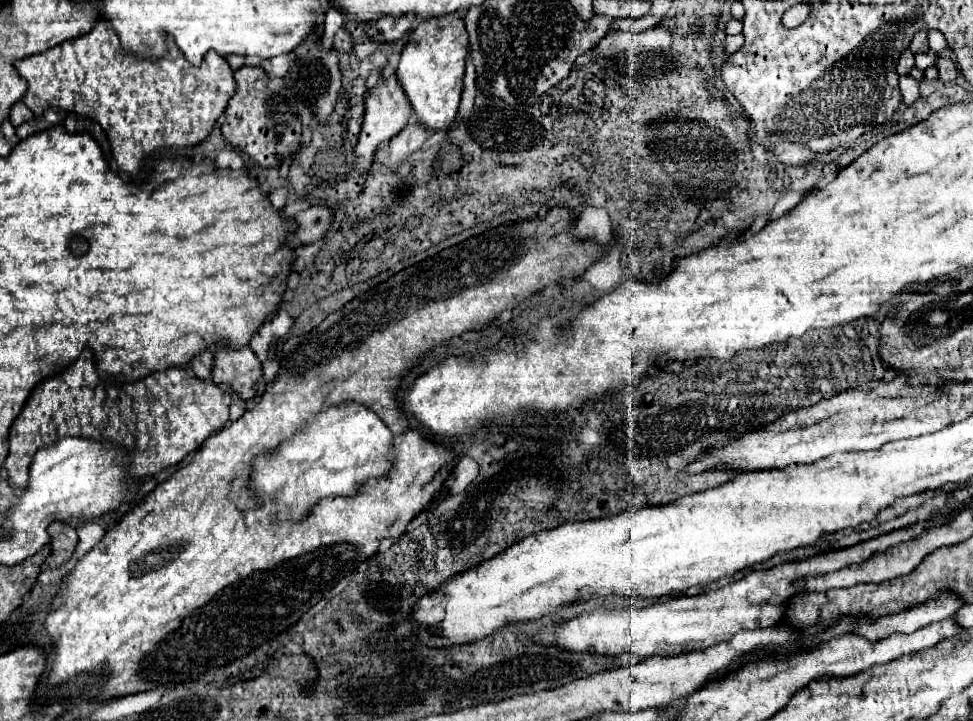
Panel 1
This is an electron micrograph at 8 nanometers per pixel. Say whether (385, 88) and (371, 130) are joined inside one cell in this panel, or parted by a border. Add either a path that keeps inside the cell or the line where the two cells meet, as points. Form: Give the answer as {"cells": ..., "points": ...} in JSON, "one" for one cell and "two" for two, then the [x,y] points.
{"cells":"one","points":[[381,116],[369,126]]}

